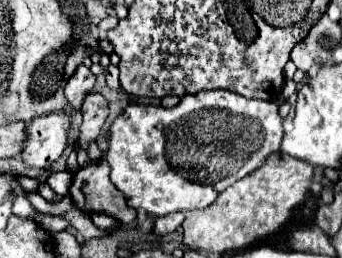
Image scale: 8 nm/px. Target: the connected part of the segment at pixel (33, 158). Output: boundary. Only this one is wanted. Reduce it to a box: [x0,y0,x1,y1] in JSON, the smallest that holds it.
[21,113,71,169]

